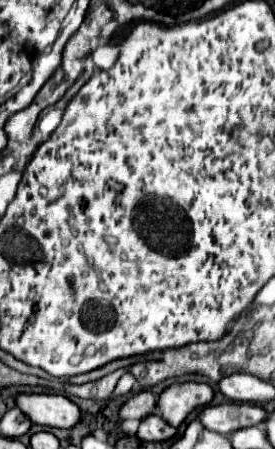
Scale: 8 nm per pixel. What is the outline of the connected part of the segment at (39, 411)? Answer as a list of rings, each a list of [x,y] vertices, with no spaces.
[[[21,394],[17,408],[21,408],[33,424],[45,428],[67,430],[81,422],[79,406],[61,394]]]

